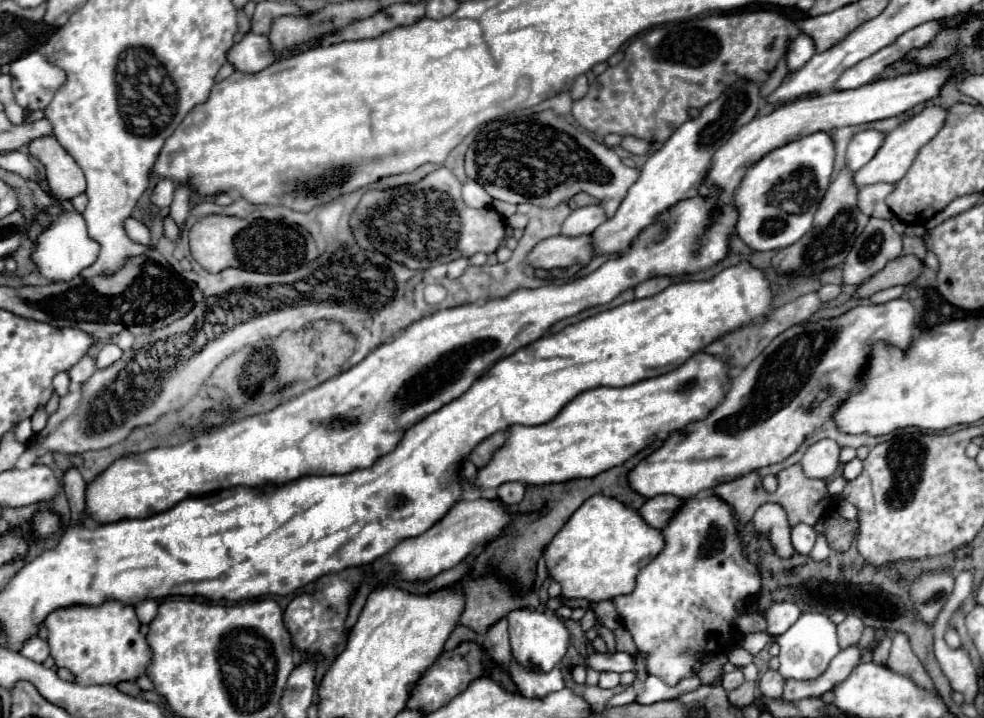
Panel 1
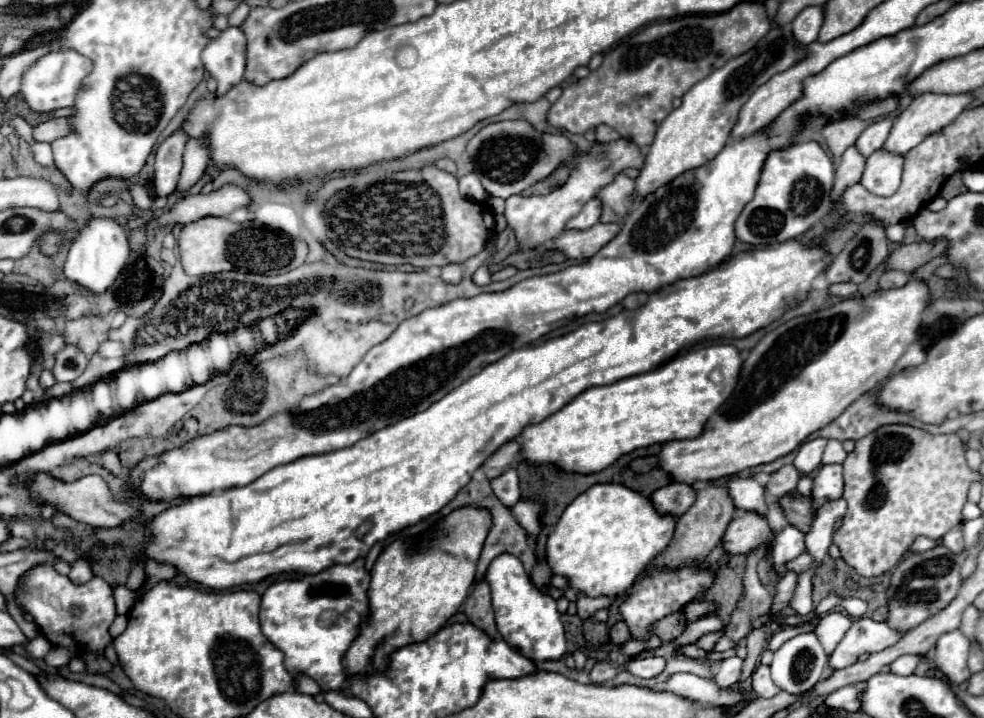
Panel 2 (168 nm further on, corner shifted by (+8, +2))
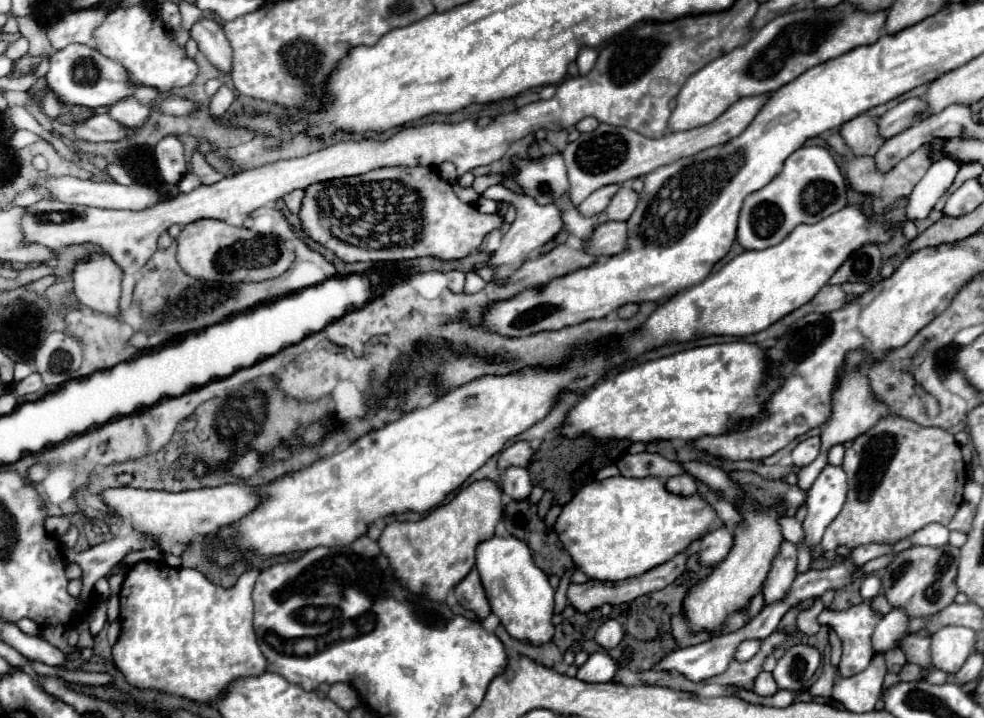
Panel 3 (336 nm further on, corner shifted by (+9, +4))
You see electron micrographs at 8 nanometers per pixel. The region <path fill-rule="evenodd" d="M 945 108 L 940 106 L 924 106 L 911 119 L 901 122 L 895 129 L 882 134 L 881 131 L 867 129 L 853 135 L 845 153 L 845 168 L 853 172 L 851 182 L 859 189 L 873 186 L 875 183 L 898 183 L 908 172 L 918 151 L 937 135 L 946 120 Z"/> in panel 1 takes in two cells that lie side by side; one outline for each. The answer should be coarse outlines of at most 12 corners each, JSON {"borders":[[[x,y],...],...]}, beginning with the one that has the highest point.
{"borders":[[[924,106],[854,171],[859,189],[898,183],[937,135],[945,108]],[[873,129],[853,135],[845,168],[854,172],[876,155],[885,134]]]}

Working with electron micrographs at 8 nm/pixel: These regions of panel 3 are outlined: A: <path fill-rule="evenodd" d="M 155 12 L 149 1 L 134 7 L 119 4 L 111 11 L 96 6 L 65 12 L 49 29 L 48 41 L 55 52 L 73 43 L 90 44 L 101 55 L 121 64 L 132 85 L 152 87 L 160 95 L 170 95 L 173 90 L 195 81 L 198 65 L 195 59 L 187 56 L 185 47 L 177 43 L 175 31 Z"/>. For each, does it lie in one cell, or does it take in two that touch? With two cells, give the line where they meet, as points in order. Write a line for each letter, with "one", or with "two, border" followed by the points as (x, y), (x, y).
A: two, border (108, 11), (91, 32), (90, 43)

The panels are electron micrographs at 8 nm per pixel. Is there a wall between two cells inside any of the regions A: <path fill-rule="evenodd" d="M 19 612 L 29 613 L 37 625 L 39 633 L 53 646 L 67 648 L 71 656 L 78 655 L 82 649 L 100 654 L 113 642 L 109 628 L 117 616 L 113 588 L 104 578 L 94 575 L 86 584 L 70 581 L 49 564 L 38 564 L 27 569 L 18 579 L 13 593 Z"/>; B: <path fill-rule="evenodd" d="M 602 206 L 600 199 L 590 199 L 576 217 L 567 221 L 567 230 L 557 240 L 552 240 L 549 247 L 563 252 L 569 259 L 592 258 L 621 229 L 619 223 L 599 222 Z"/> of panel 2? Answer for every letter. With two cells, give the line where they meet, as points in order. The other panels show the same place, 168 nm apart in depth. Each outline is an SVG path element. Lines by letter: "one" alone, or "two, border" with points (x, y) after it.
A: one
B: two, border (598, 222), (591, 224), (587, 228), (571, 228), (567, 230)

